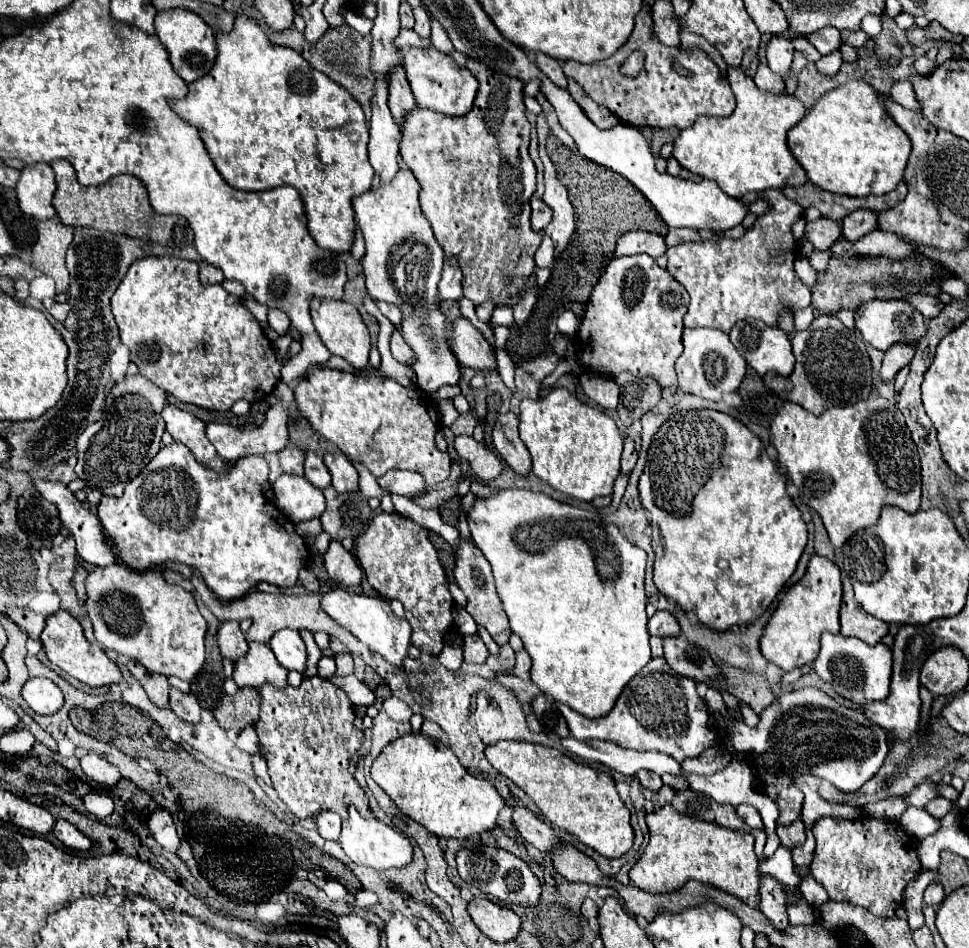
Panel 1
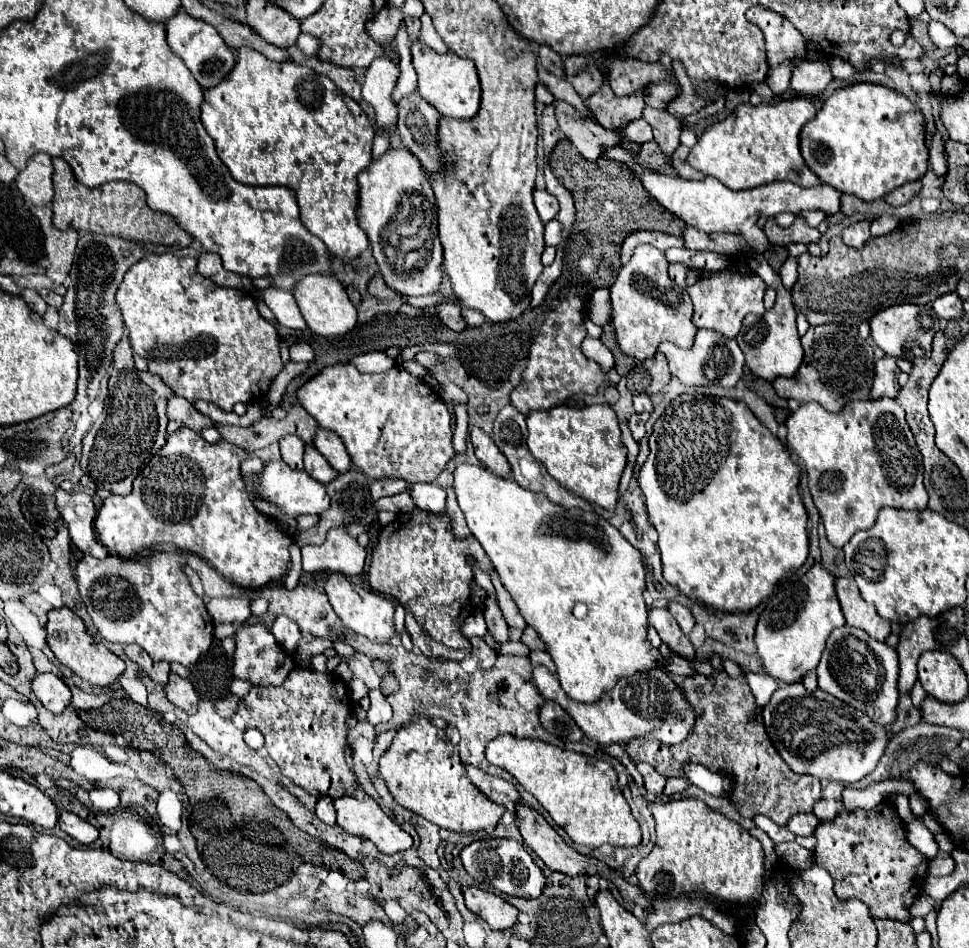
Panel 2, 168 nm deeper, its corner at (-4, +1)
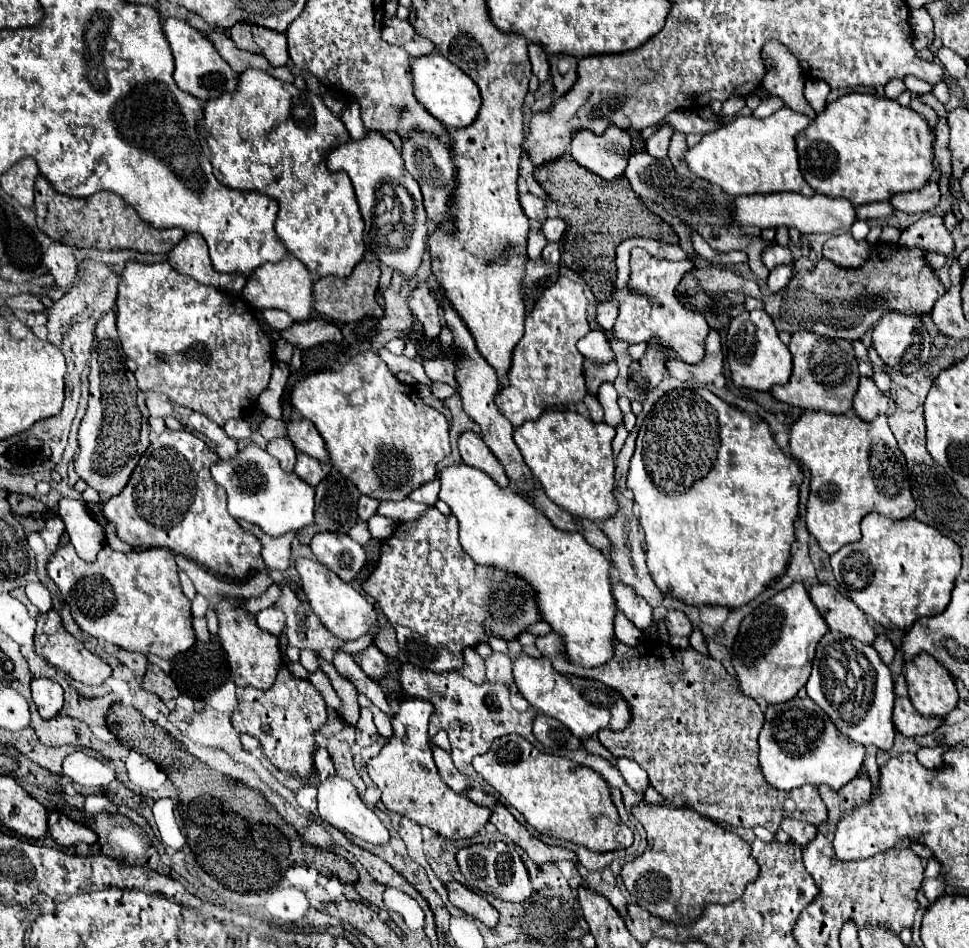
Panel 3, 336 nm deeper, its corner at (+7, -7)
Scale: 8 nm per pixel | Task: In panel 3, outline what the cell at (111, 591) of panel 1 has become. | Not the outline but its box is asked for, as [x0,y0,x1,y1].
[47,545,195,659]

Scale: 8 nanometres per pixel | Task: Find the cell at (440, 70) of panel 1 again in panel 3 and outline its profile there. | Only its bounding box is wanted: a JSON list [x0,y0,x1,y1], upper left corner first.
[411,53,481,129]

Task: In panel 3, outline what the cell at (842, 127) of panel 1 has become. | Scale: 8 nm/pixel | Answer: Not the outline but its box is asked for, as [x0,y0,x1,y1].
[797,93,933,207]

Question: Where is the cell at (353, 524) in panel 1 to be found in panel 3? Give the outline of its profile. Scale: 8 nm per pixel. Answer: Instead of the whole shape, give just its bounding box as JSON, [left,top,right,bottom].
[297,469,359,545]

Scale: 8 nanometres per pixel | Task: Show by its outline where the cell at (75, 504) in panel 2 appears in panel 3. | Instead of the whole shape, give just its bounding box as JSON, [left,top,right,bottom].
[59,497,105,563]

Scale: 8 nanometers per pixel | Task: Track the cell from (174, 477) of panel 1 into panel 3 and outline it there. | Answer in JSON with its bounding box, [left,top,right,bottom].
[103,429,265,581]

